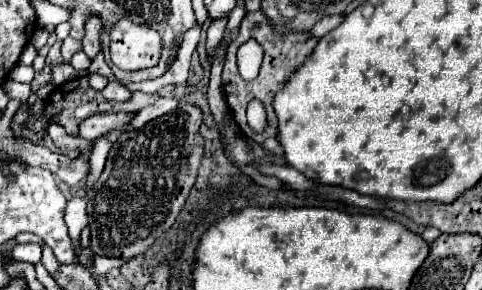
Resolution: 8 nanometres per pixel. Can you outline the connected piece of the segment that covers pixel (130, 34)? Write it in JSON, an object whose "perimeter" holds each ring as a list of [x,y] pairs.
{"perimeter":[[[128,18],[112,24],[110,58],[120,70],[132,72],[152,68],[160,62],[160,52],[160,34],[146,24],[134,24]]]}

